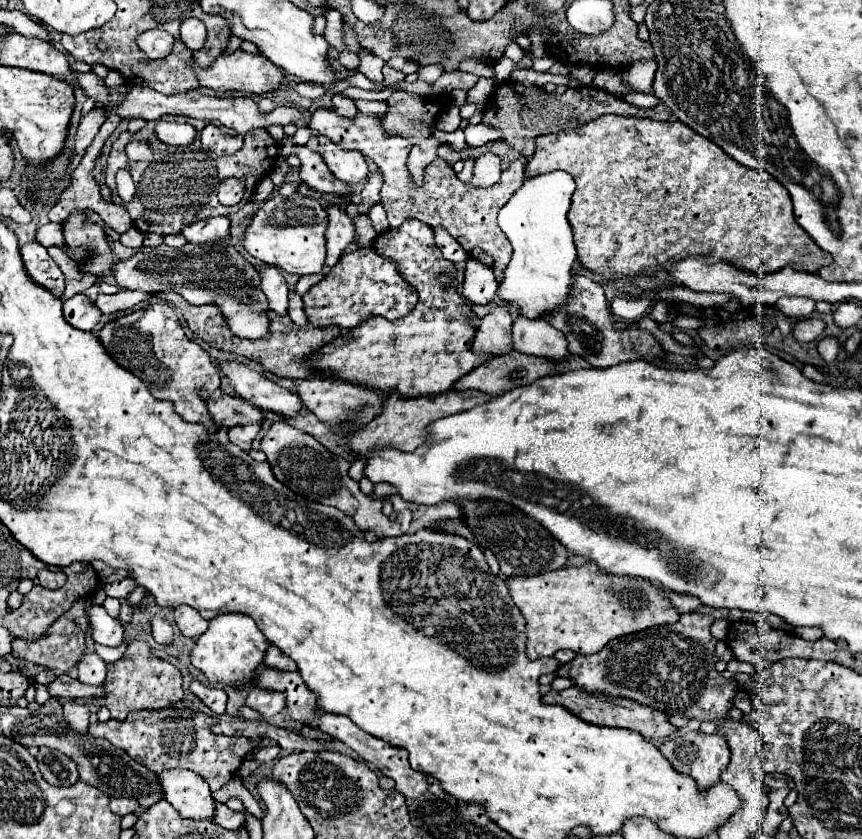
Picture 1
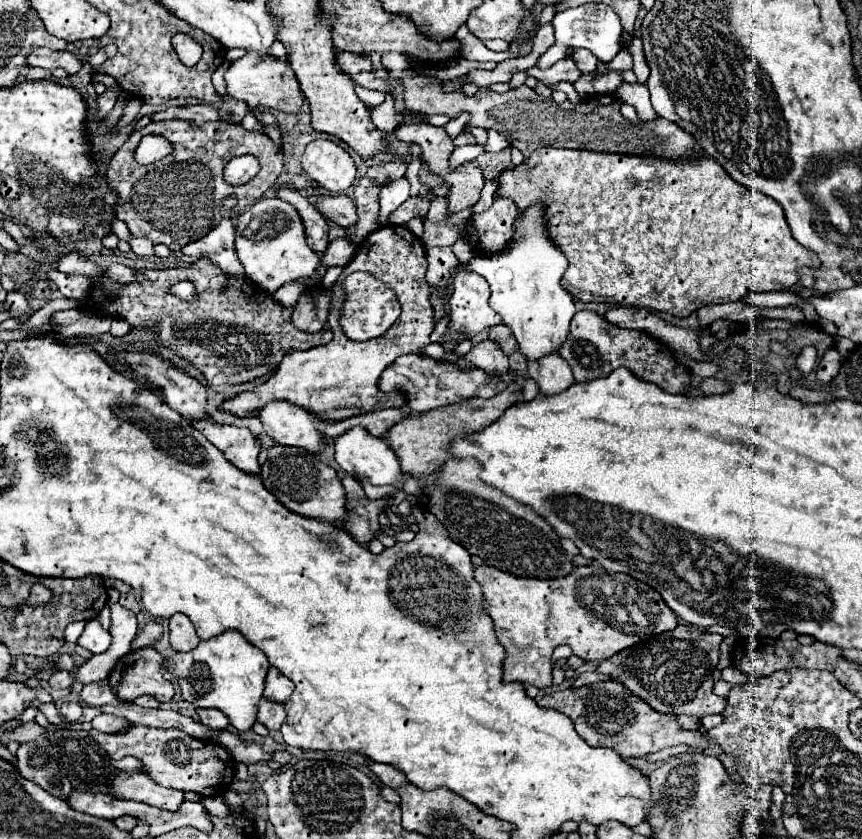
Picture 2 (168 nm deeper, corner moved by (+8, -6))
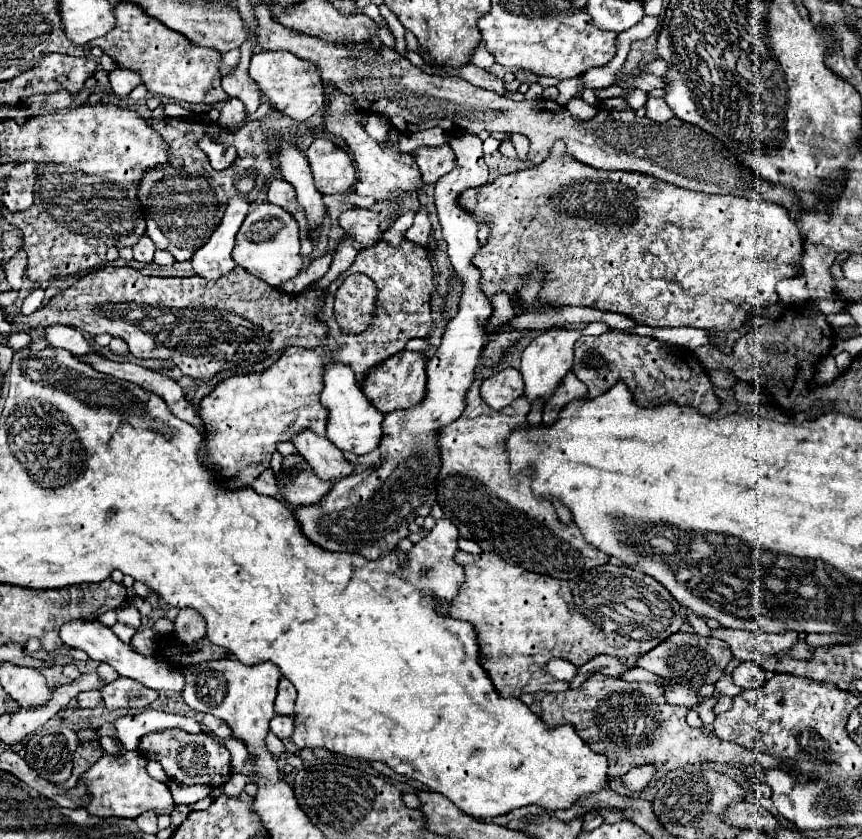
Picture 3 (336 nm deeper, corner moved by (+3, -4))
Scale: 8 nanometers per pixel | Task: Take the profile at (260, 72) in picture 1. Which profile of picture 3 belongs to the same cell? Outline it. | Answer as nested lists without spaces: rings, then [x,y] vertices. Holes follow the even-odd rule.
[[[264,51],[264,53],[252,55],[250,77],[258,83],[262,95],[270,103],[274,103],[274,107],[280,113],[292,117],[294,121],[306,121],[318,109],[324,107],[326,97],[324,97],[324,83],[322,83],[322,77],[320,77],[320,69],[316,67],[316,63],[300,59],[294,53]]]

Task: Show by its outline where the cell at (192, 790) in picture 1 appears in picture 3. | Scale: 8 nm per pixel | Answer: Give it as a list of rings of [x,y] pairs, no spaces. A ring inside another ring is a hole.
[[[124,751],[120,755],[104,753],[84,775],[82,775],[90,803],[82,805],[94,817],[130,817],[136,819],[138,815],[150,809],[170,809],[174,807],[172,795],[162,781],[152,779],[146,773],[146,759],[138,751]]]

